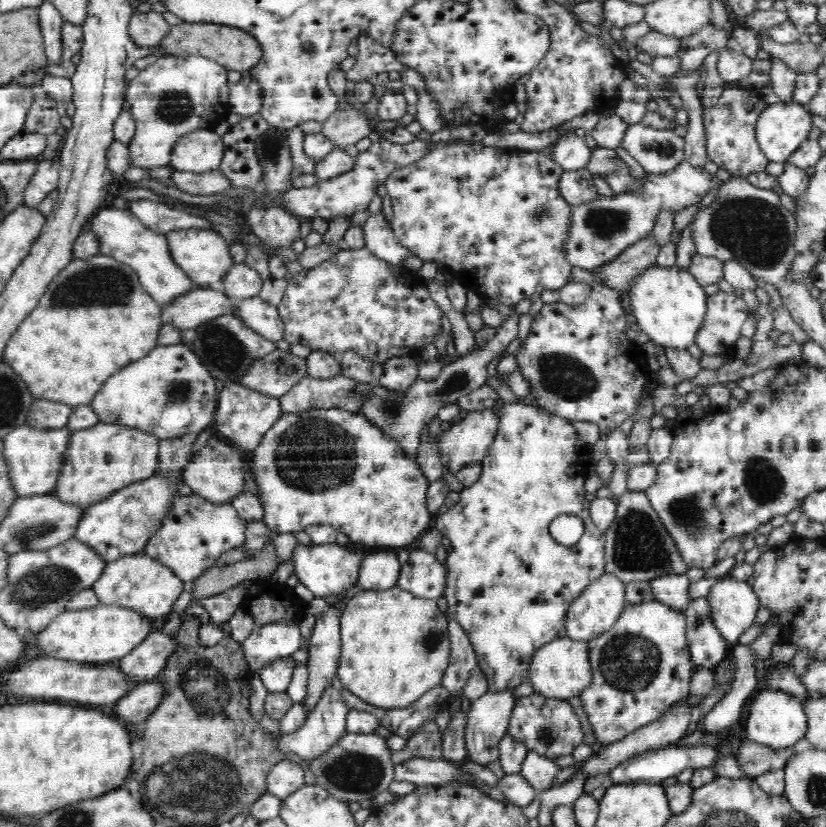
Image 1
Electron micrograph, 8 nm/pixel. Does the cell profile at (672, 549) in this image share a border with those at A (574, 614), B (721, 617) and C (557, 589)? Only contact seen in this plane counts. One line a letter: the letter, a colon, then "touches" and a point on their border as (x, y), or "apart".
A: touches (617, 576)
B: apart
C: touches (604, 552)

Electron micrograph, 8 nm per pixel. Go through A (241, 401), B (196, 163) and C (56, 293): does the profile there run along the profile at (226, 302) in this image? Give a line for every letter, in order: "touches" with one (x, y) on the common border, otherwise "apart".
A: apart
B: apart
C: touches (161, 317)

